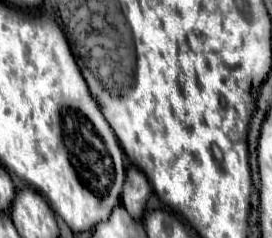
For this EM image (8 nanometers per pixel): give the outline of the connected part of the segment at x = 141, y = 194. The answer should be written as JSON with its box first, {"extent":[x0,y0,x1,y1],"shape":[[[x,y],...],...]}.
{"extent":[121,164,151,218],"shape":[[[129,164],[127,168],[127,180],[123,186],[123,194],[121,194],[121,202],[127,208],[127,212],[133,218],[141,218],[147,198],[151,196],[151,184],[147,180],[147,176],[133,164]]]}

